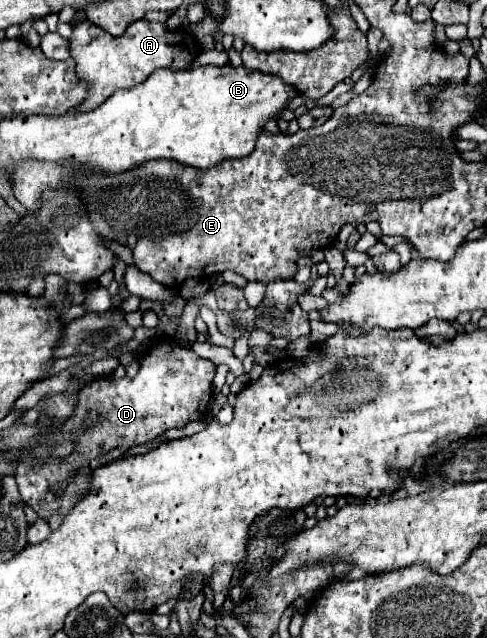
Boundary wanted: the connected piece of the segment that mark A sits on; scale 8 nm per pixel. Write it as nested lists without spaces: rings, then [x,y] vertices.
[[[85,19],[73,27],[73,37],[69,43],[71,57],[77,63],[77,77],[91,83],[87,99],[75,111],[97,109],[117,89],[137,87],[159,67],[187,69],[199,53],[197,41],[187,31],[169,31],[163,23],[149,23],[145,19],[131,23],[121,37],[107,35],[103,29]]]

